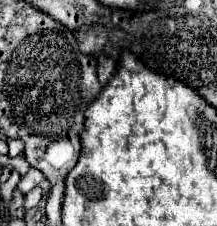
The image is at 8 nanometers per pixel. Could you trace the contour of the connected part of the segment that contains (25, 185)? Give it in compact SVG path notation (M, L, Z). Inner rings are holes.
M30 169L22 179L20 179L20 183L18 183L18 189L22 191L22 193L28 193L28 191L32 191L34 187L38 187L38 183L44 179L44 175L38 171L38 169Z

